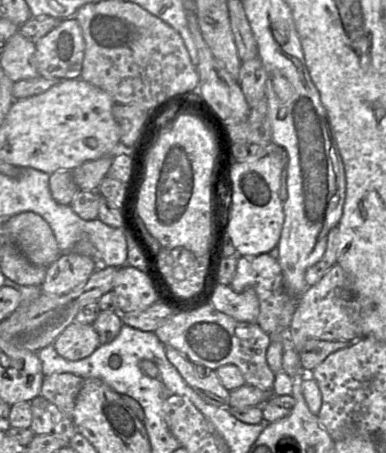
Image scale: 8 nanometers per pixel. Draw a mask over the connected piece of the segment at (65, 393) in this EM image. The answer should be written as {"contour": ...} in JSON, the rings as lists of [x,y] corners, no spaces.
{"contour":[[[54,373],[45,376],[40,396],[46,398],[72,420],[76,397],[84,379],[70,373]]]}

